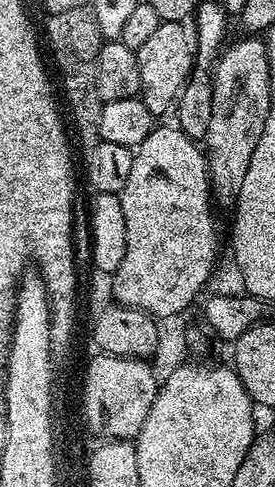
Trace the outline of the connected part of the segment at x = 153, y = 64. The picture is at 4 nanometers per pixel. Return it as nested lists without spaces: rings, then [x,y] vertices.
[[[164,20],[156,31],[144,41],[138,51],[140,66],[140,90],[138,96],[148,106],[154,117],[162,118],[166,111],[177,105],[179,96],[190,81],[191,73],[195,70],[195,41],[191,29],[185,23],[176,20]]]

